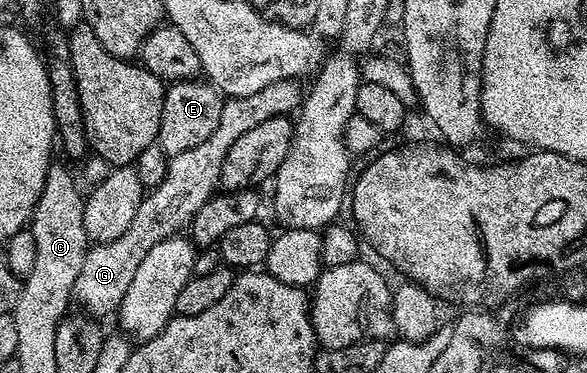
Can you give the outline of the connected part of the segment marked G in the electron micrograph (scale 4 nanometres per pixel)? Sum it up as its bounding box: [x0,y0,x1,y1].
[72,80,302,316]

